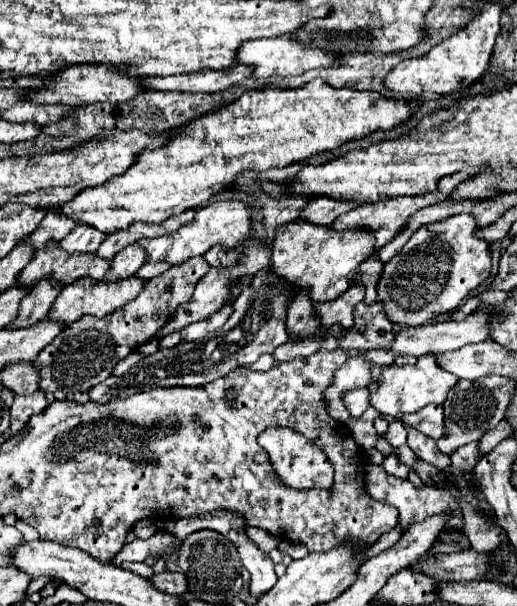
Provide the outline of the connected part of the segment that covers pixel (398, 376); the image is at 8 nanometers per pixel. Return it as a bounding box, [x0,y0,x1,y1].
[370,355,458,419]

